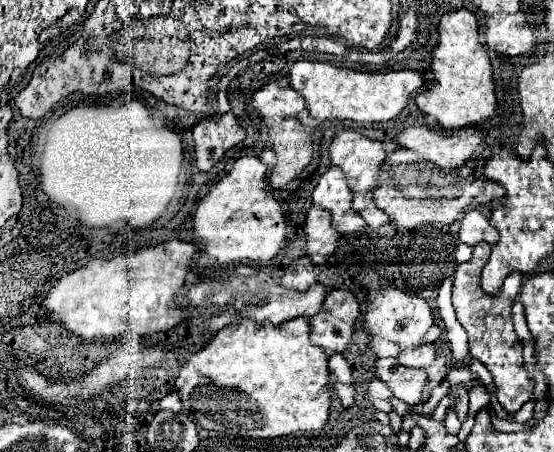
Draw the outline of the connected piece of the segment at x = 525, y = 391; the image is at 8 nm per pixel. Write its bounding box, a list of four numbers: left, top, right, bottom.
[453,244,533,412]

